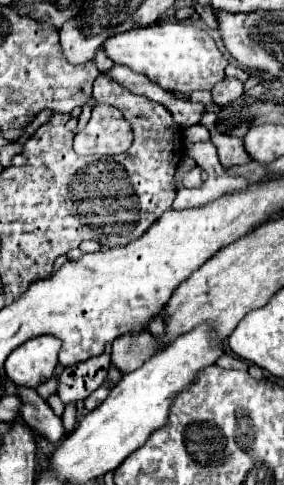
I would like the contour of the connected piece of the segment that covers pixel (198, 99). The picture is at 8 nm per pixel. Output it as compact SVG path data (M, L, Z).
M195 91L195 93L191 93L189 99L195 101L195 103L203 103L203 105L209 107L211 111L219 111L219 107L213 105L213 99L211 99L211 93L209 93L209 91Z

